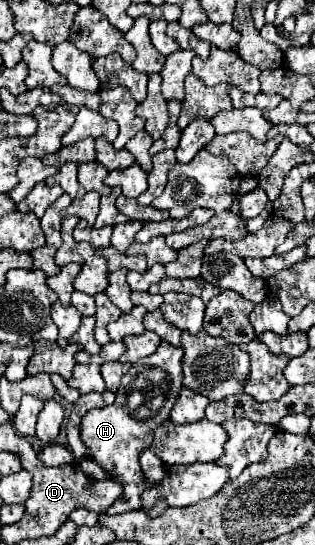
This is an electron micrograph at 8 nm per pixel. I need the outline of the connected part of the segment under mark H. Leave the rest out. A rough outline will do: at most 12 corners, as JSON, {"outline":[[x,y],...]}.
{"outline":[[162,341],[82,419],[90,457],[124,487],[110,515],[142,509],[138,453],[182,389]]}

